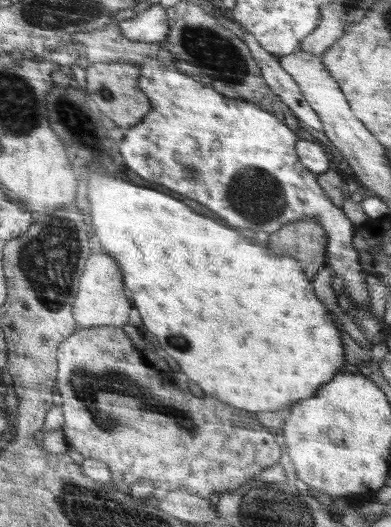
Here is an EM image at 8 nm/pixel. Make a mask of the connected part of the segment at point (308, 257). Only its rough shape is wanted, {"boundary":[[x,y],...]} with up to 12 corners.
{"boundary":[[309,217],[268,235],[268,249],[299,260],[314,279],[326,259],[326,231]]}

